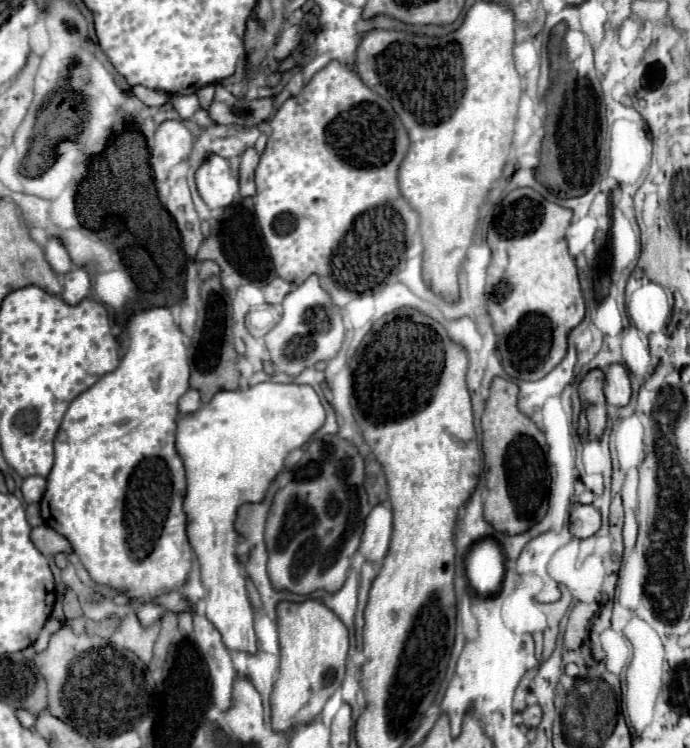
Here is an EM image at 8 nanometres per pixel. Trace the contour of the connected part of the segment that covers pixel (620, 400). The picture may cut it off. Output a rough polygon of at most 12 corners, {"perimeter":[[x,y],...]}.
{"perimeter":[[622,364],[606,372],[604,396],[610,406],[626,406],[632,396]]}

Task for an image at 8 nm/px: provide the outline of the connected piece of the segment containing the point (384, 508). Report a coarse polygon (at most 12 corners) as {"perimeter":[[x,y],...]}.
{"perimeter":[[388,502],[366,516],[360,552],[378,562],[390,546],[394,518]]}

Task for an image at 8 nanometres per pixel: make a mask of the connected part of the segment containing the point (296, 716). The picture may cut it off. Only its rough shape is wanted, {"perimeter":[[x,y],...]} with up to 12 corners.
{"perimeter":[[282,600],[272,726],[314,720],[342,684],[348,628]]}

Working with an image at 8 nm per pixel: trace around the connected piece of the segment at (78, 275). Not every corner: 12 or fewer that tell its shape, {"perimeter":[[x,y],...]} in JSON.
{"perimeter":[[78,266],[62,276],[62,298],[78,304],[90,294],[90,272]]}

